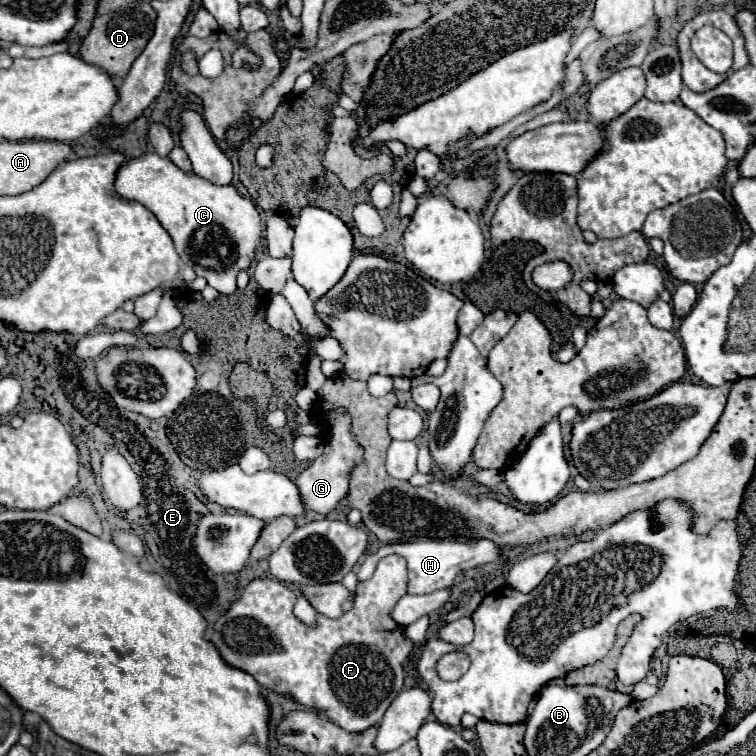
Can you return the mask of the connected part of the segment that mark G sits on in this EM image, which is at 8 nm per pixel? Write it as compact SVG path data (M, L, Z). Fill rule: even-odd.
M343 409L329 413L331 417L331 431L329 431L329 439L325 443L325 451L321 457L317 457L313 461L313 465L309 469L305 469L293 483L299 489L301 495L301 503L307 511L315 511L315 513L329 513L337 507L337 503L347 495L347 473L351 473L351 465L355 465L355 461L361 461L363 457L363 449L359 449L359 445L355 445L355 437L351 437L349 429L351 429L351 417L347 417L347 413L343 413Z

